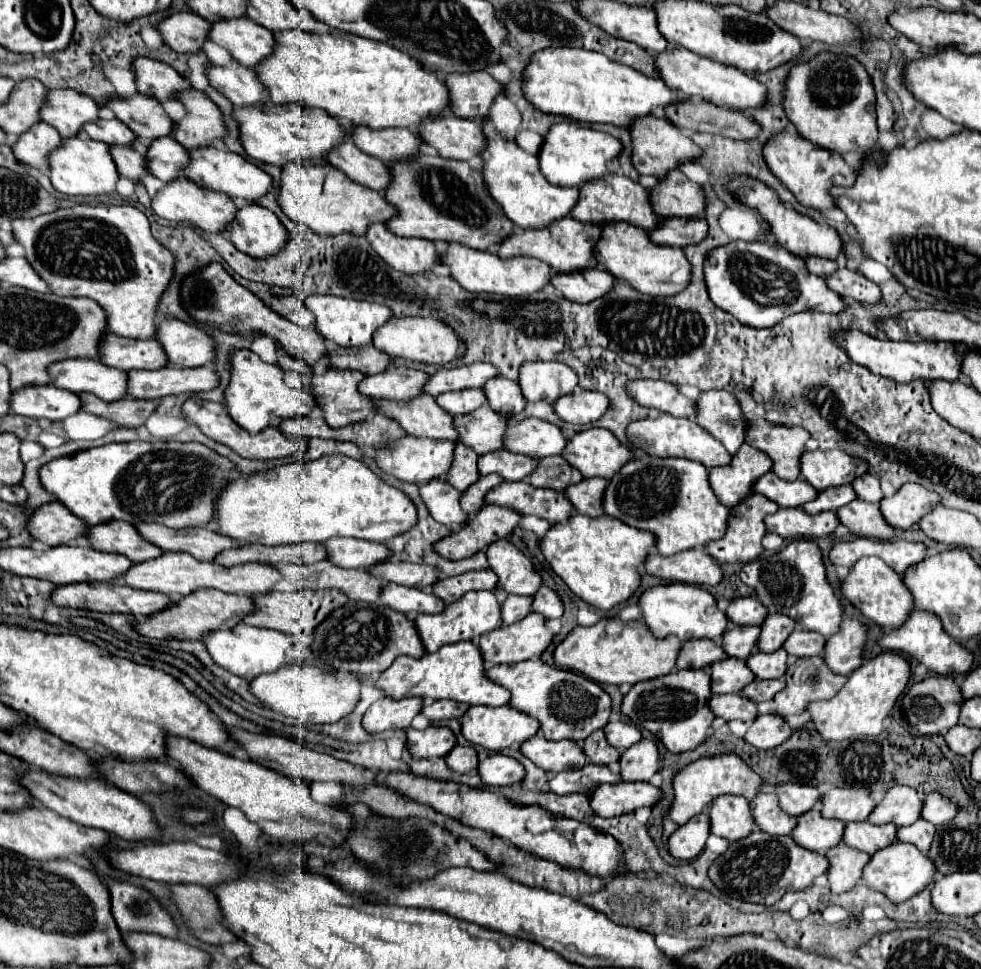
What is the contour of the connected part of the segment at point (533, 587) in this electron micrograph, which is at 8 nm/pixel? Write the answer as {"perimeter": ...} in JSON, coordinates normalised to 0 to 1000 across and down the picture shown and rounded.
{"perimeter":[[[504,558],[495,577],[499,587],[508,593],[504,610],[516,610],[524,614],[544,614],[552,604],[552,595],[542,587],[538,575],[534,575],[520,558]]]}

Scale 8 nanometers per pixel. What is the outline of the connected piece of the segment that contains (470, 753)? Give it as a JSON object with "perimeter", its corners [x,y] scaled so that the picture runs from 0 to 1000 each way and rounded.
{"perimeter":[[[465,769],[461,773],[461,777],[457,777],[457,781],[453,781],[453,785],[465,798],[477,798],[477,796],[485,794],[485,789],[487,789],[483,771],[469,771],[469,769]]]}

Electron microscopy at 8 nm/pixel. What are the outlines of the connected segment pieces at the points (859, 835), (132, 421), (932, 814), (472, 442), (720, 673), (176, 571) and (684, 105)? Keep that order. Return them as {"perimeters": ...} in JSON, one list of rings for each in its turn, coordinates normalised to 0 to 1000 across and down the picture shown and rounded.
{"perimeters":[[[[873,847],[873,849],[864,849],[860,853],[860,864],[858,868],[864,874],[873,874],[885,882],[893,880],[895,876],[907,872],[909,868],[913,868],[913,851],[909,849],[901,849],[901,851],[889,851],[885,847]]],[[[80,406],[82,416],[84,416],[84,424],[112,432],[114,437],[122,439],[122,441],[143,441],[147,439],[147,434],[157,426],[159,422],[159,414],[141,414],[135,410],[126,410],[120,414],[104,414],[98,408],[92,406]]],[[[948,816],[942,820],[940,845],[948,847],[950,851],[966,849],[975,839],[977,839],[977,833],[968,825],[960,822],[956,816]]],[[[493,416],[485,426],[465,428],[465,443],[469,443],[469,455],[465,457],[485,463],[487,470],[512,463],[516,439],[516,432]]],[[[742,680],[730,682],[724,686],[726,699],[726,715],[752,715],[758,707],[769,703],[769,695],[762,690],[760,682],[756,680]]],[[[165,571],[159,577],[151,577],[145,581],[137,581],[124,595],[130,606],[137,608],[149,608],[167,612],[171,616],[186,616],[192,614],[204,606],[212,608],[224,608],[230,612],[243,612],[243,614],[267,614],[277,610],[287,593],[277,583],[239,583],[239,585],[226,585],[212,579],[202,579],[198,575],[192,575],[192,571]]],[[[699,102],[693,108],[681,108],[679,121],[693,133],[736,139],[748,146],[769,146],[775,137],[775,129],[767,121],[709,102]]]]}

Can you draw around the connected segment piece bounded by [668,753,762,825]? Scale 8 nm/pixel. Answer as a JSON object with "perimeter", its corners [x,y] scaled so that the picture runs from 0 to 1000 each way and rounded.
{"perimeter":[[[732,777],[726,781],[716,781],[712,785],[701,787],[697,794],[693,794],[687,804],[685,804],[685,816],[687,816],[687,825],[685,831],[681,835],[681,843],[695,851],[699,849],[705,841],[716,839],[724,827],[732,820],[738,818],[748,818],[748,820],[760,820],[762,827],[767,827],[771,822],[771,818],[775,816],[777,804],[762,794],[762,789],[756,785],[756,781],[752,781],[750,777]]]}

